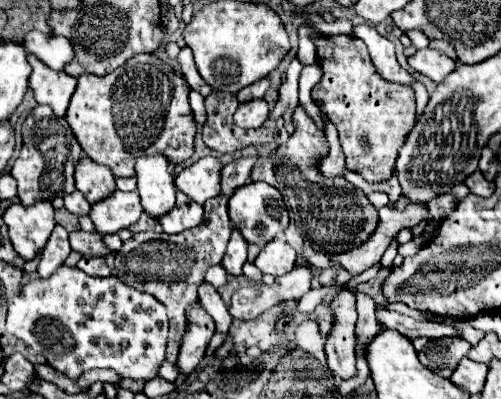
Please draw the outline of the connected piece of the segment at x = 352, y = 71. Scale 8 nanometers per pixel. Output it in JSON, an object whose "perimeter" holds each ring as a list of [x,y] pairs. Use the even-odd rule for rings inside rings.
{"perimeter":[[[316,36],[312,38],[316,44],[316,56],[318,66],[322,68],[322,80],[312,88],[312,98],[318,106],[324,108],[328,120],[338,128],[340,142],[346,154],[346,166],[352,172],[358,172],[368,182],[382,182],[388,180],[394,174],[394,160],[404,144],[404,138],[408,130],[412,130],[416,122],[416,102],[414,102],[414,90],[410,86],[400,86],[394,82],[384,80],[366,50],[366,44],[356,36]],[[360,138],[368,138],[370,152],[364,152],[360,146]]]}

